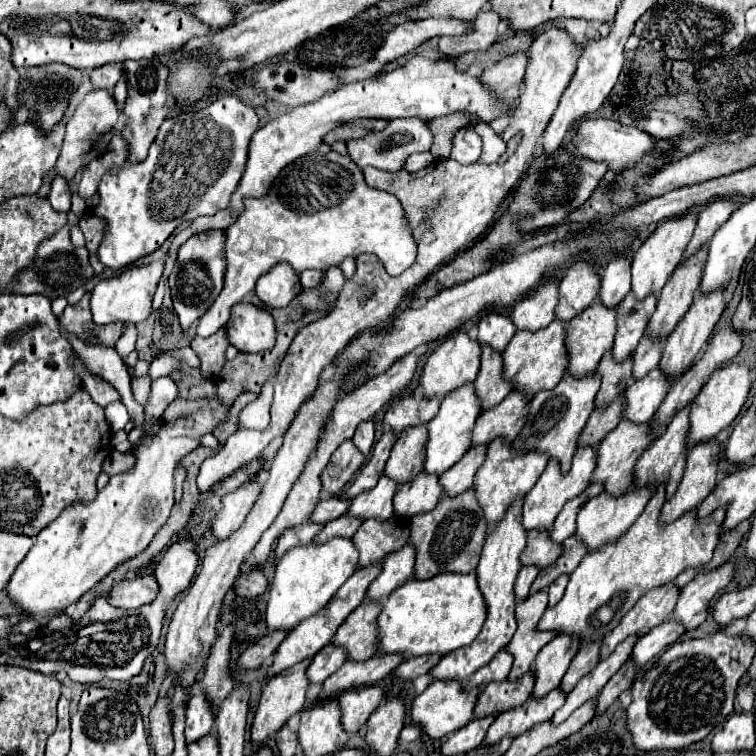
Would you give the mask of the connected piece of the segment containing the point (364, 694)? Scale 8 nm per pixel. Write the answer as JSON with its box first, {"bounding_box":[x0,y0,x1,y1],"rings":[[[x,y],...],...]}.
{"bounding_box":[339,685,383,733],"rings":[[[369,685],[361,689],[349,689],[339,695],[339,705],[343,711],[341,723],[347,733],[357,733],[369,719],[369,715],[383,701],[383,689],[379,685]]]}

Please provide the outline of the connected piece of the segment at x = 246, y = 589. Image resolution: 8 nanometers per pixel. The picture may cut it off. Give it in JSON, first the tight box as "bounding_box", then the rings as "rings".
{"bounding_box":[235,569,269,597],"rings":[[[253,569],[249,573],[241,573],[235,581],[235,595],[237,597],[259,597],[265,593],[269,581],[263,571]]]}

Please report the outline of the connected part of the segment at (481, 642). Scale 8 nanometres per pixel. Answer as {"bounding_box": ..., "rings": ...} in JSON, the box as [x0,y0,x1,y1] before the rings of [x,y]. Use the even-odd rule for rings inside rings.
{"bounding_box":[431,499,527,681],"rings":[[[515,499],[505,517],[495,523],[495,527],[487,533],[483,551],[481,551],[481,559],[477,565],[477,579],[479,579],[479,589],[487,601],[487,619],[483,623],[481,633],[475,637],[475,641],[463,649],[457,649],[455,653],[447,653],[447,657],[443,657],[439,661],[437,667],[431,669],[431,675],[435,679],[455,679],[455,681],[465,681],[469,675],[473,675],[479,667],[487,665],[495,653],[499,649],[503,649],[513,633],[515,633],[515,593],[513,593],[513,585],[515,585],[515,577],[521,569],[521,561],[519,555],[525,549],[525,537],[527,531],[521,525],[521,507],[523,507],[523,499]]]}

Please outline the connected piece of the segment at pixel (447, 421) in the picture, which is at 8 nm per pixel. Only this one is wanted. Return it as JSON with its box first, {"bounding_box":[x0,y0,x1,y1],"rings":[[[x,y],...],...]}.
{"bounding_box":[425,383,481,475],"rings":[[[473,383],[461,385],[459,389],[451,391],[441,401],[441,409],[439,409],[437,417],[427,423],[427,427],[429,427],[429,443],[427,443],[427,455],[425,455],[425,471],[427,473],[439,473],[441,475],[443,471],[453,467],[465,455],[465,451],[471,447],[473,425],[481,413],[479,405],[481,405],[481,401],[475,395]]]}

